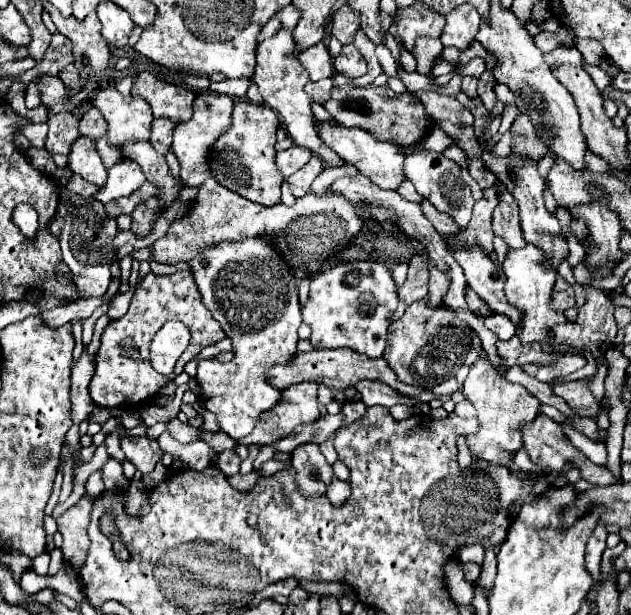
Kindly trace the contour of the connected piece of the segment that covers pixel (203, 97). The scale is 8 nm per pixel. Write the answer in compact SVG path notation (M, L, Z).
M204 92L204 94L198 94L194 100L194 116L184 124L176 124L172 152L180 162L180 178L186 186L200 186L210 176L210 152L212 152L214 140L230 128L232 106L234 106L234 100L230 96Z

